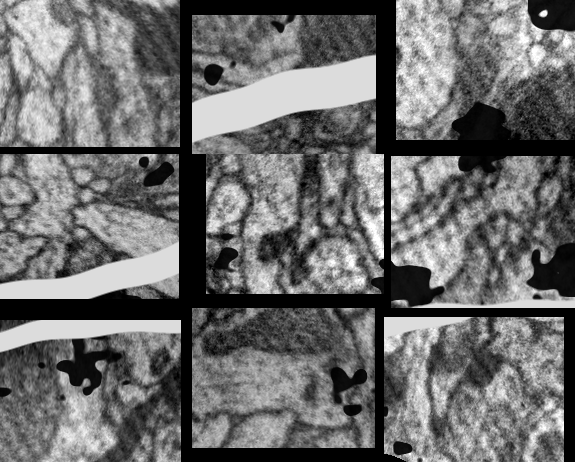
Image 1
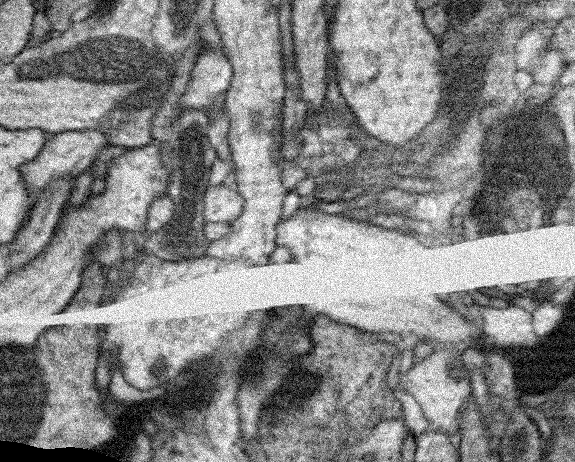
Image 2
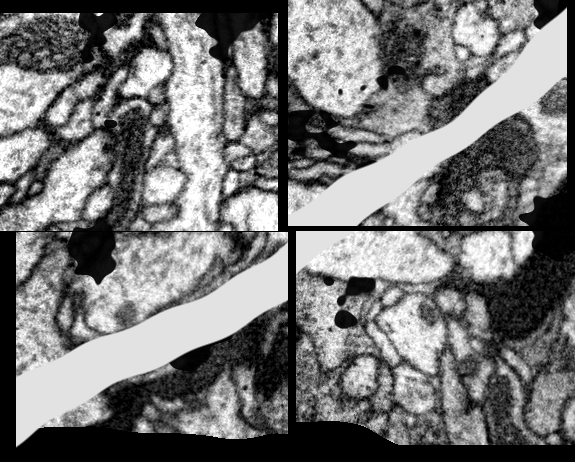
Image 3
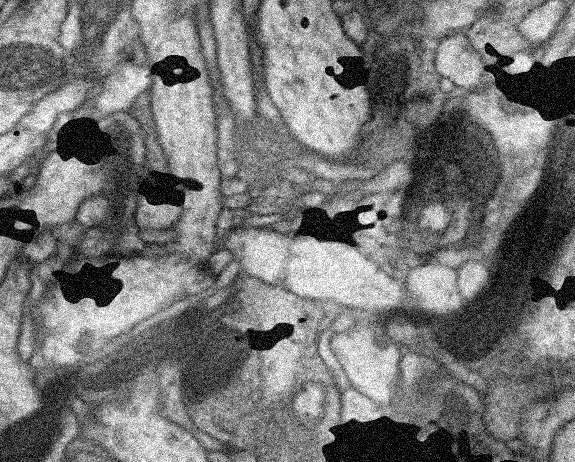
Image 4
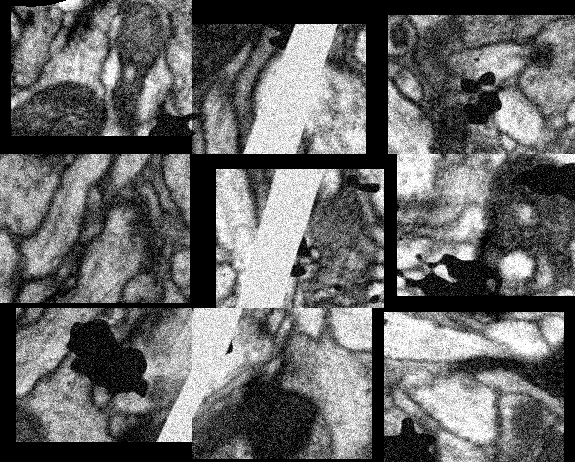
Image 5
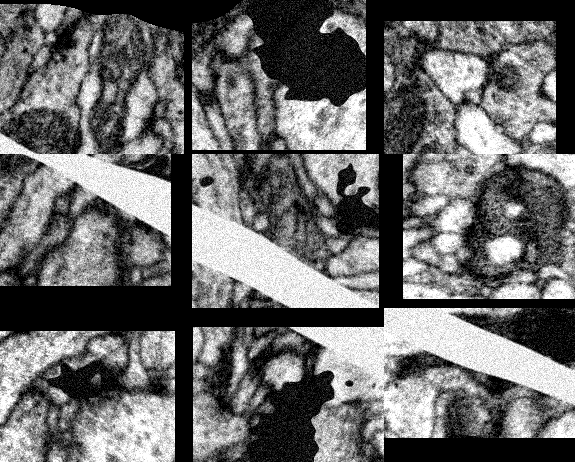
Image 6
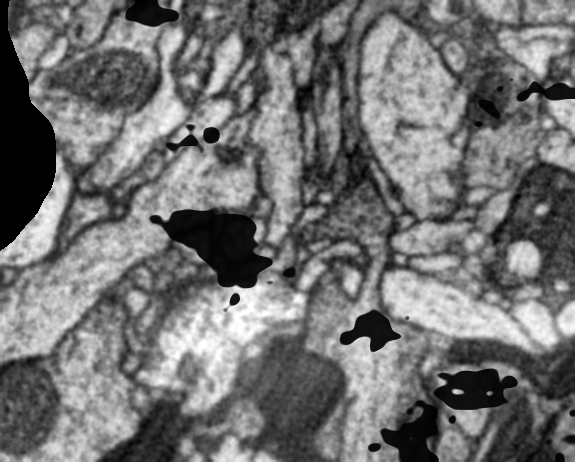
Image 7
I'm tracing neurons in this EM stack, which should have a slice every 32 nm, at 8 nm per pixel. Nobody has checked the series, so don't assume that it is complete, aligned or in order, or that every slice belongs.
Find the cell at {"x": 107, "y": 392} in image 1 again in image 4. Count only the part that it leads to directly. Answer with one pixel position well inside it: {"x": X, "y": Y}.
{"x": 26, "y": 347}

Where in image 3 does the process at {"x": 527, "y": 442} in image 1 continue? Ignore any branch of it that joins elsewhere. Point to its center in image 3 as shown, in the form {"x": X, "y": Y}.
{"x": 359, "y": 380}

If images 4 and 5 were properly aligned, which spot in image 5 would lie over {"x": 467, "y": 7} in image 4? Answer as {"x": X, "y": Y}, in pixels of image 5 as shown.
{"x": 515, "y": 55}

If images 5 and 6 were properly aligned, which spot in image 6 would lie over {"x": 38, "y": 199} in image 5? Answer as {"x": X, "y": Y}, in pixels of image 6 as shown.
{"x": 0, "y": 203}

